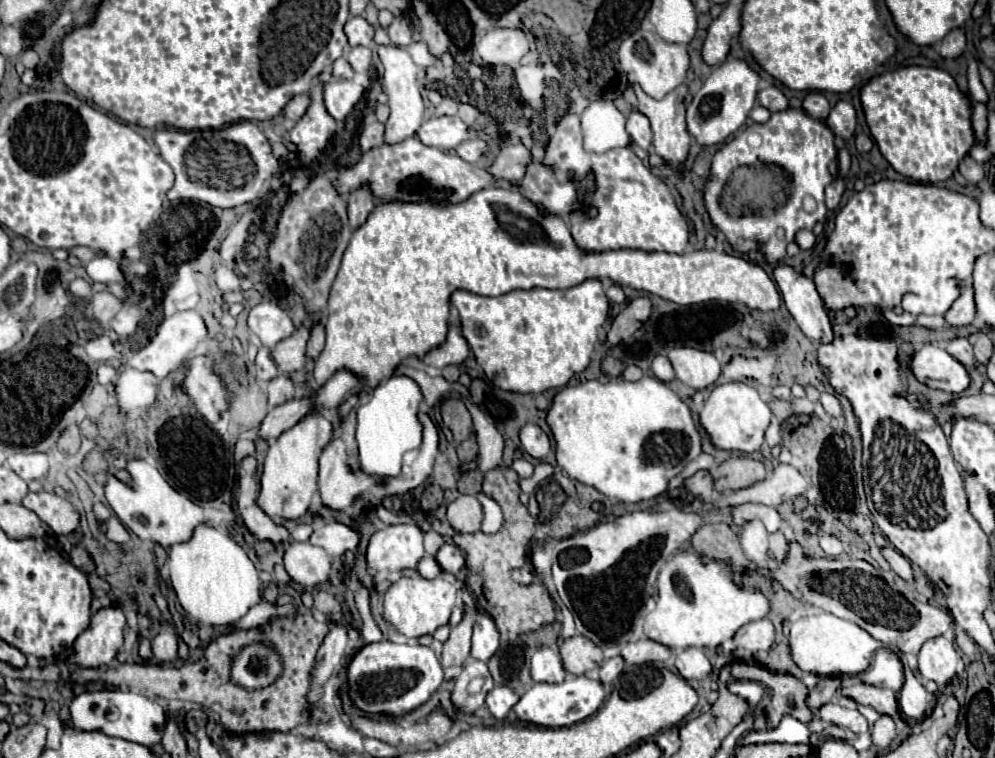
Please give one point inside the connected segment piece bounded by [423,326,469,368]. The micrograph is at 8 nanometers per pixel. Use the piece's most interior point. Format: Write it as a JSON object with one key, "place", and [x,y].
{"place":[455,350]}

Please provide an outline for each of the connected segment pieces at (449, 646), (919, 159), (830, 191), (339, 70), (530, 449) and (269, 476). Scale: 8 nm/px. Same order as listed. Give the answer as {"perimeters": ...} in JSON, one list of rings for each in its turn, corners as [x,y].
{"perimeters":[[[[465,612],[463,620],[451,628],[451,634],[447,642],[443,644],[443,654],[441,654],[441,666],[461,666],[469,658],[469,640],[471,640],[471,630],[475,622],[475,612]]],[[[905,66],[895,72],[885,72],[881,76],[875,76],[861,88],[861,106],[871,136],[875,138],[881,154],[899,174],[915,182],[925,182],[925,184],[945,182],[947,178],[951,178],[959,162],[969,154],[971,146],[975,144],[975,134],[971,126],[971,102],[957,88],[951,74],[939,68]]],[[[837,178],[835,182],[831,182],[827,188],[825,188],[825,204],[829,210],[835,210],[841,202],[841,194],[843,194],[843,180]]],[[[343,56],[339,60],[335,60],[335,64],[333,64],[333,76],[335,78],[351,78],[353,76],[353,68],[349,68],[349,62]]],[[[525,424],[519,432],[519,440],[523,444],[523,450],[535,460],[543,460],[551,450],[549,436],[535,424]]],[[[313,410],[305,418],[301,418],[293,428],[285,430],[279,438],[269,442],[261,476],[261,490],[257,496],[259,508],[269,518],[297,520],[307,512],[311,498],[317,492],[317,460],[321,450],[331,440],[333,440],[331,422],[323,416],[321,410]]]]}

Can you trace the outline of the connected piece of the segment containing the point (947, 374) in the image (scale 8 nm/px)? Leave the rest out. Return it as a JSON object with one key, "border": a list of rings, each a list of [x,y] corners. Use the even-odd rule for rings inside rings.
{"border":[[[925,344],[921,350],[915,350],[907,366],[929,388],[959,394],[969,386],[967,368],[937,344]]]}

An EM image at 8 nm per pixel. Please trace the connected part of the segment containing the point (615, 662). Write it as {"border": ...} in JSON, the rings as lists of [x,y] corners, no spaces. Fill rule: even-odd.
{"border":[[[615,656],[615,658],[607,660],[607,662],[603,664],[601,672],[599,672],[599,680],[601,680],[601,684],[605,684],[605,686],[611,684],[611,682],[621,674],[623,666],[625,666],[625,662],[621,660],[621,656]]]}

